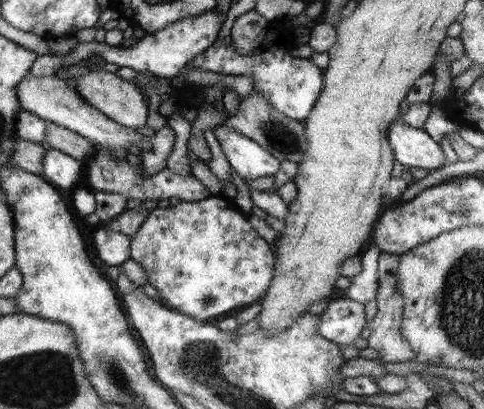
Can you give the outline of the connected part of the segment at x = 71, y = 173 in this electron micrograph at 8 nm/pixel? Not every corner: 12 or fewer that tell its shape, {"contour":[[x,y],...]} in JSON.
{"contour":[[57,149],[43,157],[42,177],[59,188],[82,185],[85,162]]}

